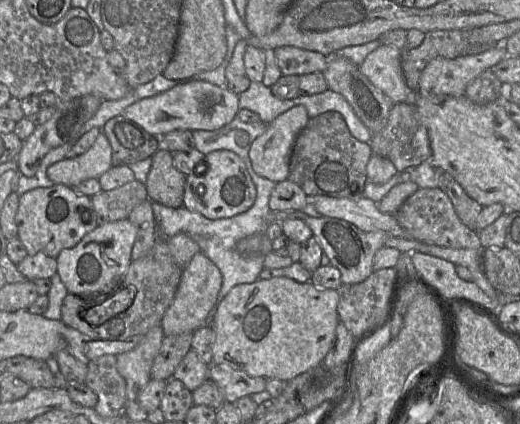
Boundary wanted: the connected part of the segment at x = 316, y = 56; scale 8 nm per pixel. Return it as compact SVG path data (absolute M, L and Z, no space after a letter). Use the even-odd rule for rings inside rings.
M282 46L275 48L273 52L282 76L323 73L327 65L327 57L315 51Z

